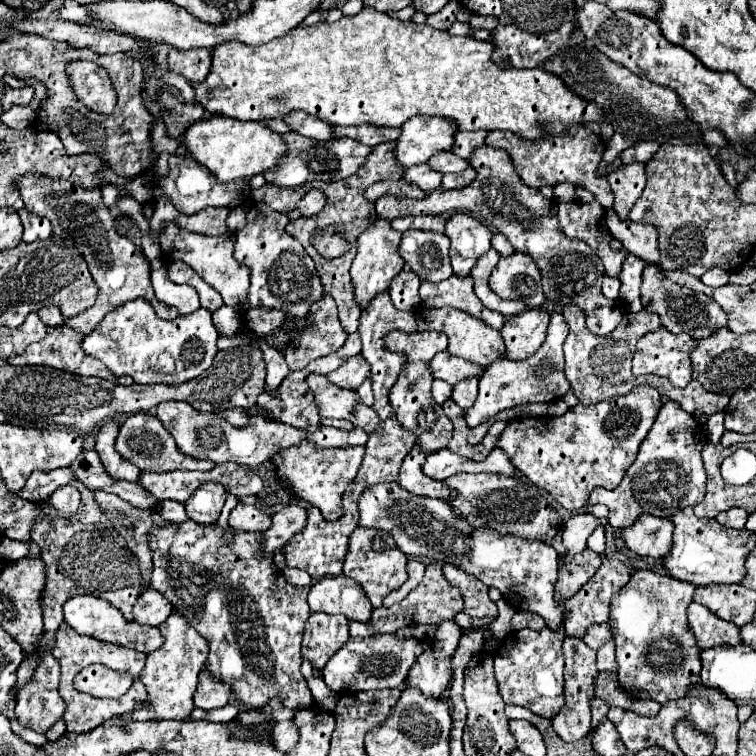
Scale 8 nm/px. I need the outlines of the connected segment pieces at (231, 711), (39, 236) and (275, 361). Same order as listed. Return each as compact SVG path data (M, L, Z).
M227 704L223 708L217 708L217 710L199 710L195 708L193 710L193 720L209 720L209 722L229 722L233 720L235 716L239 714L239 706L233 706L233 704Z
M25 208L19 210L21 222L23 222L23 242L35 242L35 240L45 240L51 236L51 224L47 218L35 216L27 212Z
M259 346L259 348L263 350L263 360L267 362L267 388L275 390L279 382L283 382L283 378L287 376L287 370L289 370L287 362L283 354L273 346Z

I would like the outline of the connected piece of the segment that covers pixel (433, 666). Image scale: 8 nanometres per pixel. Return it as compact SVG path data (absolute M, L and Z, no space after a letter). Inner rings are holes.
M453 620L441 622L435 636L423 642L425 650L419 656L419 662L411 668L405 680L407 686L421 690L421 694L425 694L427 698L439 698L449 684L449 660L457 648L459 638L461 630Z

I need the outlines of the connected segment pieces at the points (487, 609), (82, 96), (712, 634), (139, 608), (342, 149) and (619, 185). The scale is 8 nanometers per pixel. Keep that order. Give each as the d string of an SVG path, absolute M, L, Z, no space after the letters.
M451 564L443 566L443 574L445 574L447 582L461 592L465 614L469 614L473 618L489 618L489 620L497 618L497 606L487 596L487 586L483 586L483 582L479 582L471 574L463 574L463 570L459 570L457 566L451 566Z
M73 60L65 64L75 98L99 114L111 114L117 106L117 92L107 70L95 62Z
M692 602L687 608L687 618L689 618L689 628L695 634L699 648L713 648L713 646L723 646L723 644L735 646L741 642L737 626L711 614L711 610L707 610L701 604Z
M149 588L135 602L133 614L135 614L135 622L139 624L159 626L171 614L171 604L157 590Z
M287 132L283 134L283 142L287 146L287 154L279 160L279 164L273 170L267 170L263 176L267 184L275 184L281 188L295 188L305 182L313 180L323 180L323 182L335 182L343 180L365 162L367 154L371 148L363 146L361 142L355 142L351 138L335 138L335 140L313 140L313 138L303 138L299 132Z
M641 162L623 164L623 166L619 166L619 170L613 170L607 174L607 182L615 196L613 210L619 216L619 220L623 220L623 222L629 220L629 210L641 196L645 180L647 180L645 166Z

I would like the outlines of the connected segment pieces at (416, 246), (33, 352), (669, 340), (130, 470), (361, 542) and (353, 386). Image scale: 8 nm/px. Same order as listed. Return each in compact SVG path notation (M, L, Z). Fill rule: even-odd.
M407 230L403 232L399 254L421 280L441 282L453 274L449 264L449 238L445 234Z
M69 326L47 328L47 336L45 336L43 340L33 342L31 346L27 346L27 350L25 350L23 356L14 356L12 353L8 359L8 363L14 366L41 365L59 368L59 370L65 370L65 372L71 372L71 374L79 374L79 376L99 376L99 378L117 382L117 384L121 384L121 386L133 384L133 378L131 378L131 376L115 378L97 358L91 358L91 356L83 354L83 350L81 350L81 340L83 340L83 334L75 334L75 330L71 330Z
M665 328L643 336L633 356L635 374L657 374L671 380L673 386L685 388L691 382L689 352L695 340L687 334L673 334Z
M107 422L101 426L99 434L97 434L97 444L95 444L95 450L101 458L101 464L105 466L107 474L111 474L111 478L115 480L129 480L129 482L135 482L135 484L141 484L139 476L141 472L127 460L123 460L115 448L113 448L113 442L115 442L115 434L119 430L119 424L113 424L113 422Z
M355 528L351 538L349 538L349 550L347 550L347 556L345 556L343 576L355 580L365 590L365 594L367 594L369 602L373 604L373 608L379 608L383 598L407 580L405 564L407 564L407 558L395 546L393 538L385 530Z
M357 354L357 356L351 356L347 362L343 362L337 370L325 374L329 382L333 382L335 386L339 388L345 388L345 390L357 390L371 374L371 366L369 362Z

